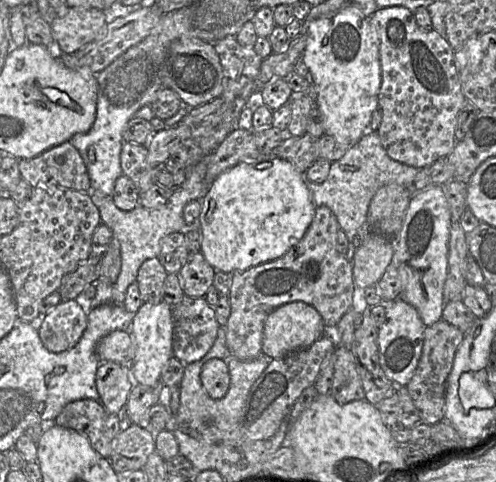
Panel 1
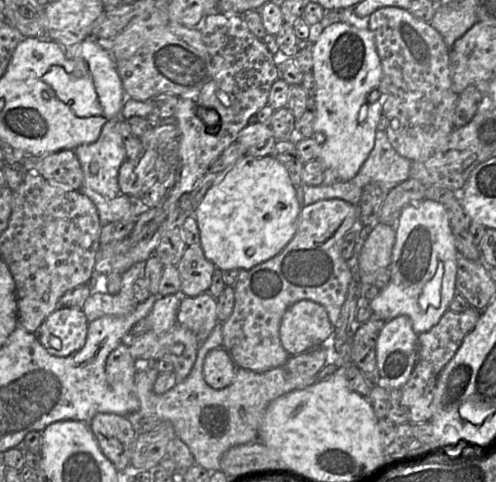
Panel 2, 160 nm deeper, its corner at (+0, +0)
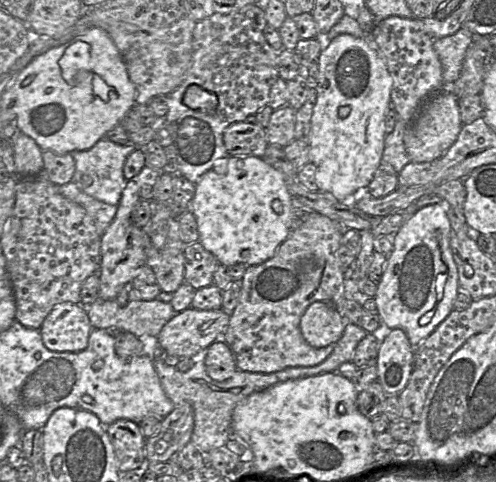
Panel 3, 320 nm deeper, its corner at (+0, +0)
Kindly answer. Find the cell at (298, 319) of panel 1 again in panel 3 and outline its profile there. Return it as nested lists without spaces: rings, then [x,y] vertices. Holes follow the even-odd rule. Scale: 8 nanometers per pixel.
[[[315,301],[303,313],[300,330],[310,346],[324,348],[340,340],[346,322],[345,318],[330,303]]]

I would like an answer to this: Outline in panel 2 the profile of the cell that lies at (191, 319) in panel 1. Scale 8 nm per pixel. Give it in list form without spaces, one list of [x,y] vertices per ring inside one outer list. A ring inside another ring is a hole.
[[[208,291],[195,297],[181,297],[177,324],[192,331],[199,345],[206,341],[217,322],[217,298]]]

